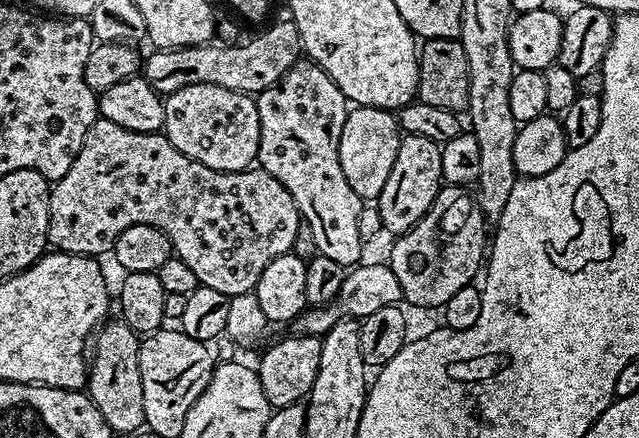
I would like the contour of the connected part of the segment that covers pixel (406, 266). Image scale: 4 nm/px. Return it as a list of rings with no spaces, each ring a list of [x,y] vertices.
[[[445,184],[434,199],[430,211],[422,215],[422,219],[413,229],[399,234],[393,240],[396,242],[392,245],[392,254],[386,257],[387,264],[392,266],[394,275],[398,275],[403,300],[417,305],[420,309],[439,310],[455,293],[462,291],[462,287],[473,284],[485,264],[486,250],[490,245],[490,229],[487,227],[489,228],[484,212],[480,210],[479,200],[463,185]]]

